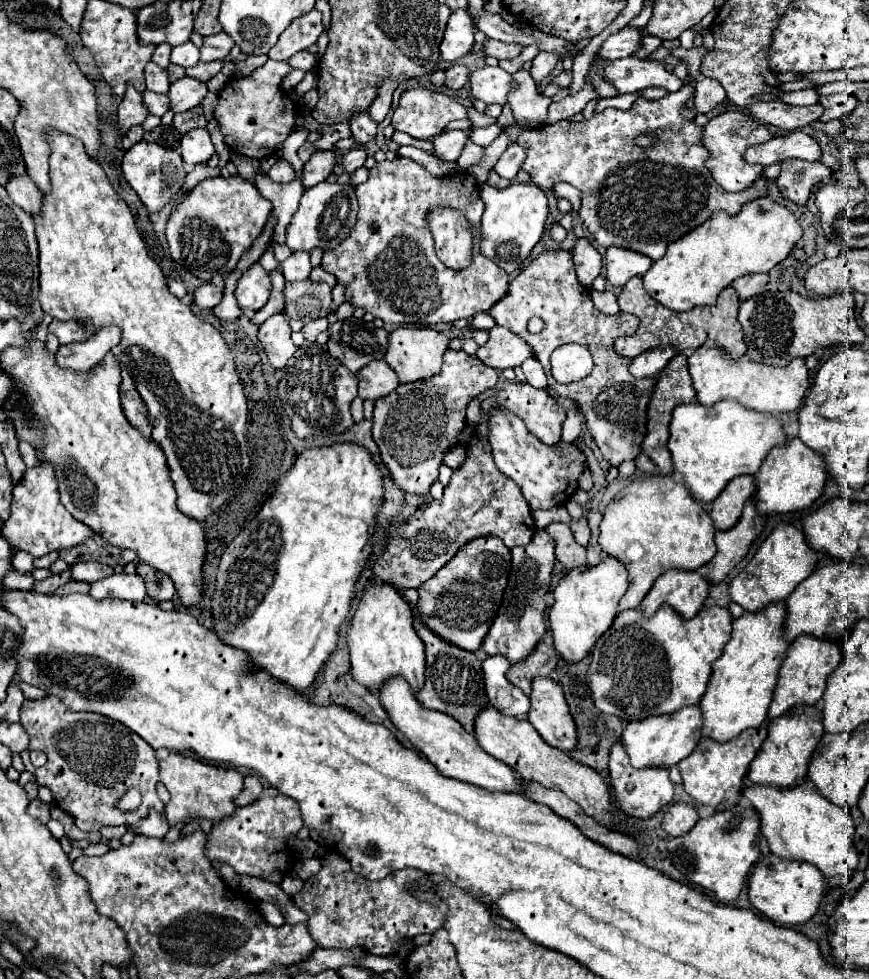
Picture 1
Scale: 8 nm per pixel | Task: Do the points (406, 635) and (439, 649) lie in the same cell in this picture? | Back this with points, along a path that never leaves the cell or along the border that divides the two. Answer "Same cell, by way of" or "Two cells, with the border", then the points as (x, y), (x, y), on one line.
Two cells, with the border (412, 609), (414, 630), (416, 630), (416, 634), (418, 634), (419, 639), (424, 643), (425, 646), (425, 673)

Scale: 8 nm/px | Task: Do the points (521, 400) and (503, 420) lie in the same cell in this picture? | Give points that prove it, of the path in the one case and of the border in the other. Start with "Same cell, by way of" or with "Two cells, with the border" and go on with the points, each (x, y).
Two cells, with the border (500, 408), (509, 410), (512, 414), (519, 416), (524, 421), (530, 434), (533, 434), (538, 440), (549, 445), (556, 445), (561, 441)

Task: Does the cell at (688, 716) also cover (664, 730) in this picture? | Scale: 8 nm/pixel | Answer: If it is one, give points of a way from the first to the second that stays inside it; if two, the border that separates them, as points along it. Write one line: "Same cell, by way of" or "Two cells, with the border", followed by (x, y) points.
Same cell, by way of (680, 725)

